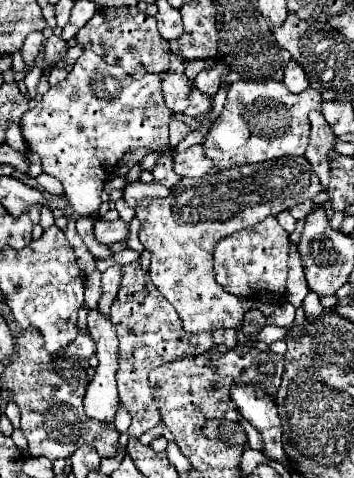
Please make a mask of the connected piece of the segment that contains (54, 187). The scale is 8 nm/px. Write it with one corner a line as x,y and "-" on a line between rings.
46,173
39,175
36,178
36,181
39,183
39,186
41,186
42,189
47,190
53,195
59,196
63,194
62,184
57,179

